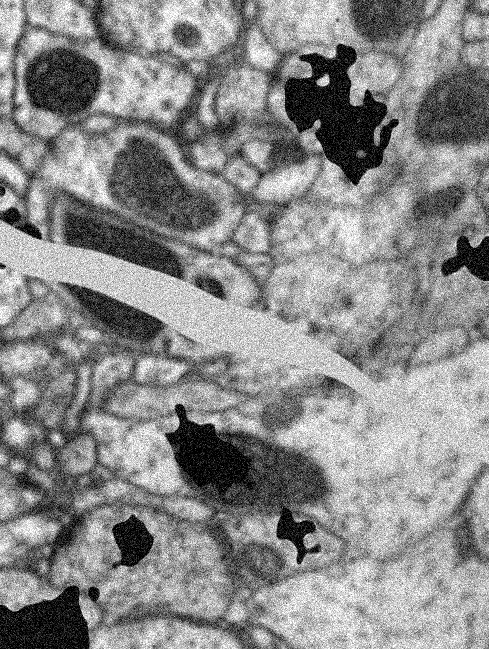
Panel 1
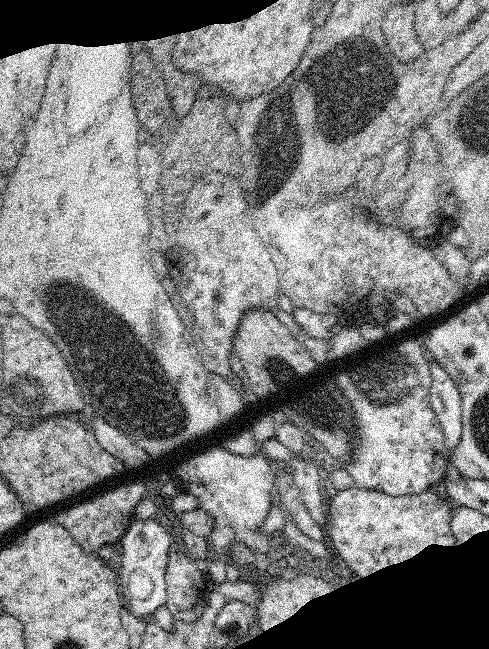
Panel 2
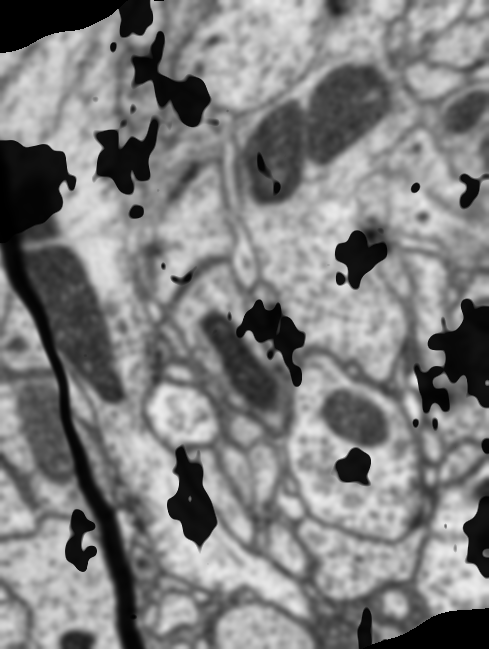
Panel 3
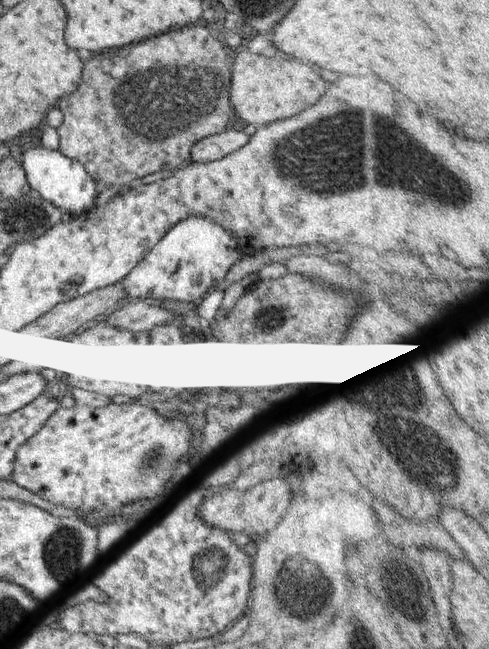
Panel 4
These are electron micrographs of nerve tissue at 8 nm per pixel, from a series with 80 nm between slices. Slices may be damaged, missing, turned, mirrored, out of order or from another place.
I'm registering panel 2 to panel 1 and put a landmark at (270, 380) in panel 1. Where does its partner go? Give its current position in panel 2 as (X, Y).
(205, 325)

